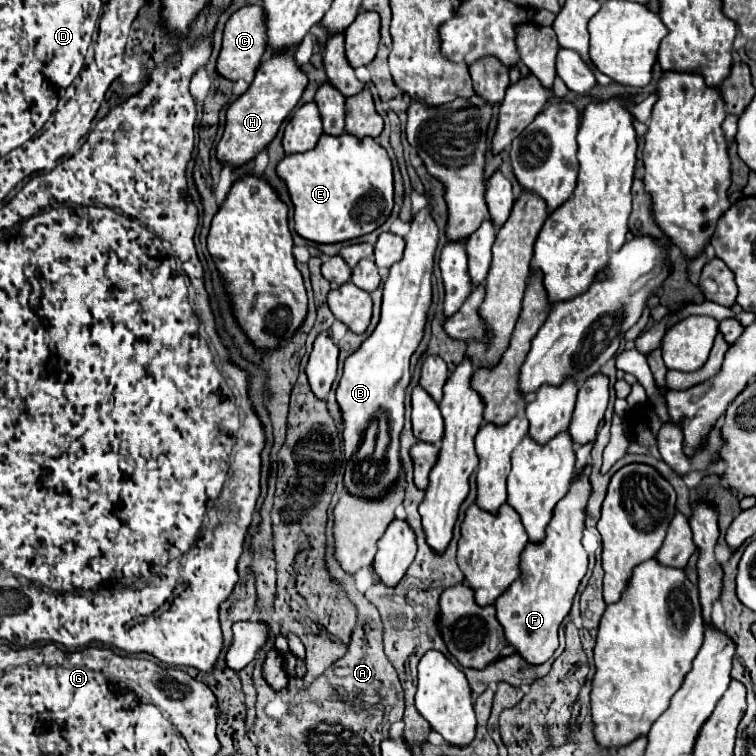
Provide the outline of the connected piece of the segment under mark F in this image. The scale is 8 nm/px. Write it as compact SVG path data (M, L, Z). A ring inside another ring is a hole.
M590 464L572 478L568 494L556 504L554 516L552 516L550 524L546 526L544 540L540 540L540 544L528 542L526 548L522 550L518 582L514 580L510 584L510 588L496 600L496 616L498 616L500 624L504 626L506 640L510 644L514 644L516 652L522 654L524 660L530 664L546 662L558 648L558 626L570 612L578 584L584 578L586 568L588 568L588 554L582 546L582 532L584 532L584 522L586 522L586 500L590 498L590 478L588 476L590 476Z

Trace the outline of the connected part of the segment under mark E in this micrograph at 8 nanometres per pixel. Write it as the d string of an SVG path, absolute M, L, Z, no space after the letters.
M344 132L342 136L326 136L322 134L316 148L304 152L304 154L290 154L282 158L282 162L276 166L278 174L284 178L290 198L296 208L296 232L312 242L332 244L332 242L344 242L354 240L358 236L370 234L378 226L382 226L394 206L394 186L392 186L392 162L386 154L386 150L374 140L358 140Z

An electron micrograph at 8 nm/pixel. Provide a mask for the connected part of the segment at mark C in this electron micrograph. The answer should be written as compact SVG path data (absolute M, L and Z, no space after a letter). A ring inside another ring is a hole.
M244 6L240 10L236 10L230 20L226 22L224 28L224 42L222 42L222 50L218 56L218 64L216 70L236 82L236 80L246 80L252 82L254 72L258 68L258 64L262 62L266 50L268 50L268 36L266 36L266 12L262 6Z

